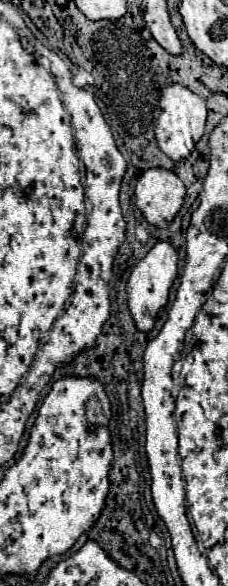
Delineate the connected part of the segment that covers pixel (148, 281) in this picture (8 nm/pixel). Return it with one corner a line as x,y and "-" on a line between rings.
168,241
156,243
148,255
132,269
130,279
128,279
128,307
132,313
132,319
140,331
150,331
156,323
158,313
166,307
168,297
170,297
170,287
174,279
178,277
178,253

